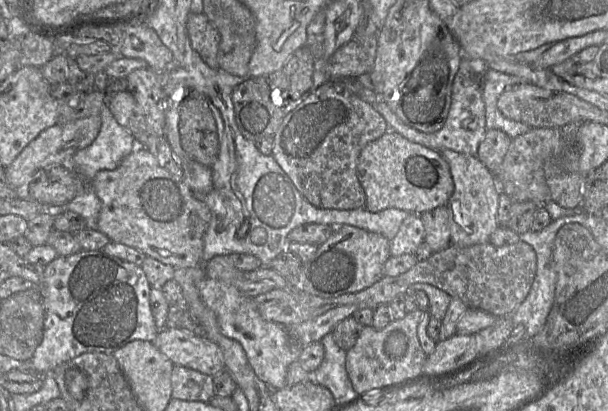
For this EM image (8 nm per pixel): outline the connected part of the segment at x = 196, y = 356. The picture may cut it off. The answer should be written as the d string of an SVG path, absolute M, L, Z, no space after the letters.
M163 328L153 344L174 365L212 377L226 371L222 350L206 337L199 337L179 328Z

